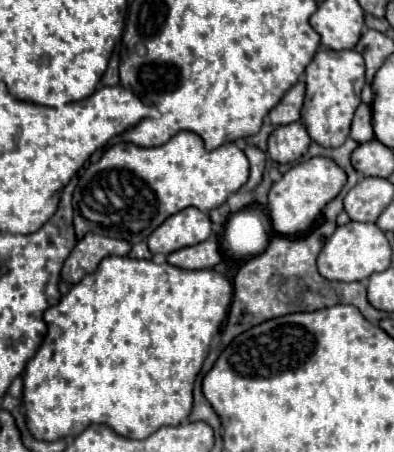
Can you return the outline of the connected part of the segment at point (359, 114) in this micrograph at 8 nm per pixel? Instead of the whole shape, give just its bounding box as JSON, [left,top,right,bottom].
[350,103,374,143]

